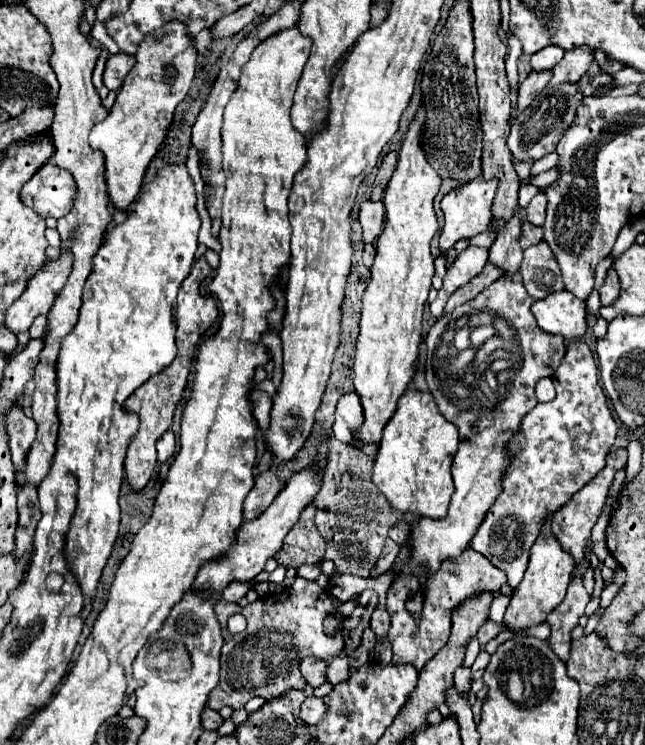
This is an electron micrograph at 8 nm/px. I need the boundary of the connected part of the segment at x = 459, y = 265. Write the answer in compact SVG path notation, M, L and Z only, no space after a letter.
M471 245L471 247L467 247L463 253L459 253L459 255L453 259L453 263L447 267L447 273L445 273L445 277L443 277L443 287L439 289L437 299L429 305L433 317L439 317L439 315L443 313L449 295L451 295L457 287L465 285L471 277L475 277L477 273L481 273L483 265L487 265L487 261L489 261L487 253L489 253L487 249L483 249L483 247L473 247L473 245Z

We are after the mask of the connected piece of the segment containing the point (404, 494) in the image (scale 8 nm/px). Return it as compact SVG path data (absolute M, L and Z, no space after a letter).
M407 389L407 393L403 393L403 397L399 399L399 409L395 411L395 417L391 417L391 421L387 421L387 429L383 429L383 441L373 467L373 483L399 513L413 513L429 519L447 517L447 507L453 495L453 479L449 467L457 449L457 439L459 431L439 413L431 393Z

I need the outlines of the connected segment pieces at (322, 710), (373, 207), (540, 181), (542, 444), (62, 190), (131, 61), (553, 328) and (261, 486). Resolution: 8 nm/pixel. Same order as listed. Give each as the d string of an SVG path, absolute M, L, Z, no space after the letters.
M307 697L303 701L303 707L301 707L301 719L309 725L317 725L323 715L327 713L327 707L325 707L325 701L321 701L319 697Z
M371 201L361 203L359 221L363 227L363 241L375 243L385 225L385 205L381 201L379 203L371 203Z
M554 167L546 172L543 172L537 176L532 177L530 184L536 186L537 188L546 188L553 182L555 182L560 176L559 167Z
M583 339L569 341L553 383L557 389L555 399L537 403L525 415L515 439L509 441L513 455L501 477L503 491L471 539L475 551L483 553L495 567L509 575L507 583L513 589L523 579L529 549L539 535L545 515L561 509L605 467L607 453L617 435L617 423L599 385L599 367Z
M53 163L43 165L27 185L21 189L21 201L41 217L63 217L71 211L75 197L75 181L71 173L59 169Z
M115 53L107 59L105 65L105 73L103 73L103 83L109 89L119 89L123 85L123 79L127 77L127 73L131 71L131 67L135 65L135 57L127 55L127 53Z
M557 291L557 293L549 293L547 299L539 299L533 303L531 307L535 319L537 319L537 325L547 331L547 333L553 333L553 335L563 335L565 339L579 339L583 333L585 333L585 317L587 317L587 311L585 311L585 303L579 301L575 295L567 293L567 291Z
M273 469L259 473L257 479L255 479L253 489L249 491L249 495L247 495L247 499L245 499L243 519L249 521L249 519L259 517L259 515L271 505L271 501L277 497L277 493L281 491L281 487L283 487L283 483L281 483L281 479L275 475Z

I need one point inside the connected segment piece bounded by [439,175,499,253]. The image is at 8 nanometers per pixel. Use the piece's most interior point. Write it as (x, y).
(467, 208)

